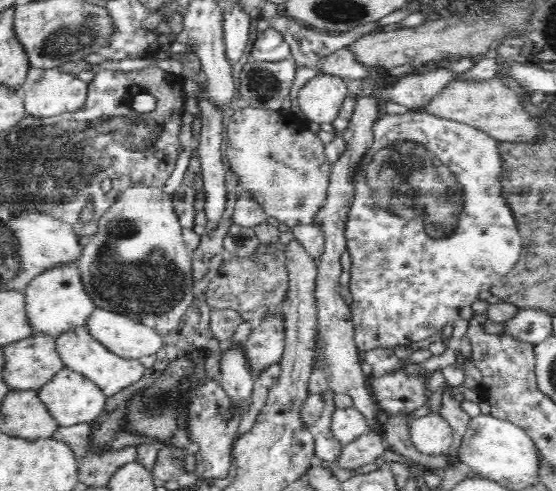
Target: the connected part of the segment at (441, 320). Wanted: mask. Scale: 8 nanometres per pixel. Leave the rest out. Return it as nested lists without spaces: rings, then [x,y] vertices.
[[[407,111],[400,115],[388,114],[384,112],[383,115],[377,120],[377,123],[375,123],[374,137],[375,141],[373,143],[373,147],[367,151],[367,155],[365,155],[365,159],[363,159],[363,162],[361,162],[361,165],[359,165],[359,171],[357,171],[357,175],[355,175],[355,181],[357,181],[357,187],[355,187],[355,203],[353,203],[353,207],[351,207],[349,221],[347,221],[347,224],[349,225],[347,225],[346,229],[348,252],[352,258],[351,281],[349,286],[352,299],[349,302],[349,306],[352,313],[352,322],[354,325],[353,337],[361,355],[373,348],[392,348],[396,345],[405,346],[411,344],[413,341],[420,341],[434,335],[438,331],[442,331],[443,327],[445,327],[449,321],[455,322],[458,319],[471,320],[475,314],[471,308],[473,301],[475,301],[477,298],[487,295],[491,290],[491,287],[493,287],[495,283],[500,282],[506,273],[515,267],[515,263],[517,263],[517,261],[519,261],[519,257],[521,257],[521,235],[519,235],[519,229],[517,229],[518,226],[516,217],[513,217],[513,209],[509,209],[511,205],[509,205],[509,201],[507,198],[505,198],[505,159],[503,156],[501,156],[501,141],[493,138],[492,135],[489,135],[488,132],[483,131],[479,127],[473,127],[467,123],[461,123],[457,120],[433,115],[432,113],[425,111]]]

